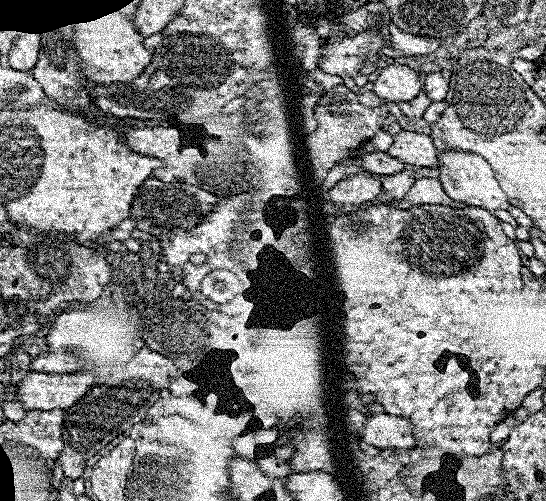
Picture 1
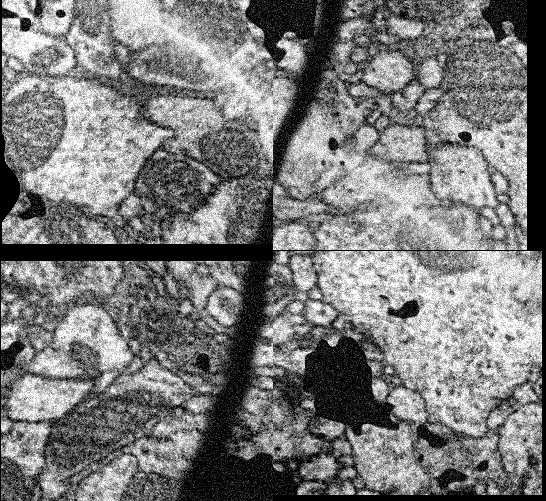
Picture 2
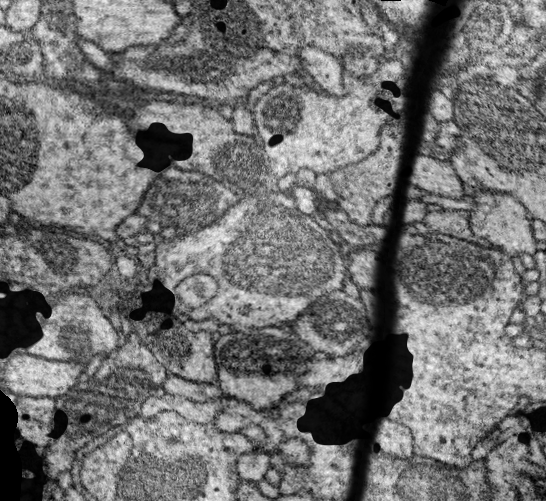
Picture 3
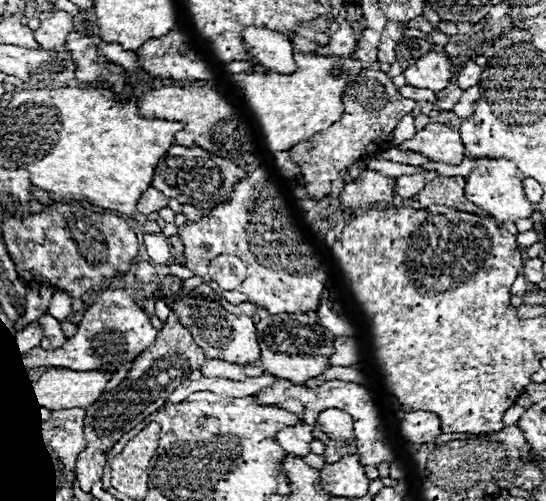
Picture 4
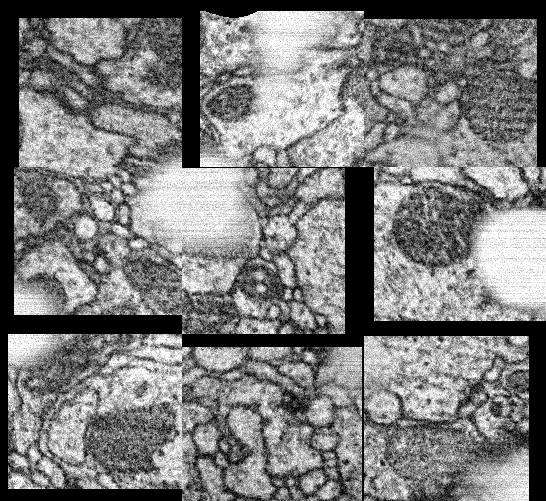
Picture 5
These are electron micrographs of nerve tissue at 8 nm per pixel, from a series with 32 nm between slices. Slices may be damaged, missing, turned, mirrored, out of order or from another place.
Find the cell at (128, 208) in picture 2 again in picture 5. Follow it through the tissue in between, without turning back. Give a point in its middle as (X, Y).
(103, 168)

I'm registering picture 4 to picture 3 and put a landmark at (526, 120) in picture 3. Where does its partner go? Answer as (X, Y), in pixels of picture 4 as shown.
(544, 76)

